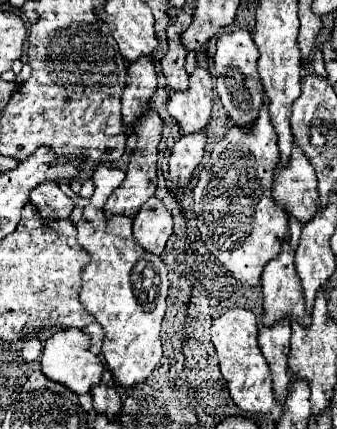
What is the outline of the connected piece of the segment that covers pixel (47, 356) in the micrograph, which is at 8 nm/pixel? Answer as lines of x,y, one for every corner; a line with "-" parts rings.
64,329
64,331
52,333
46,339
42,355
40,355
42,373
48,379
52,379
52,381
56,381
60,385
66,385
76,395
88,393
94,385
100,383
100,377
102,377
102,371
104,371
104,365
102,365
100,357
90,353
88,347
90,347
90,339
80,329

